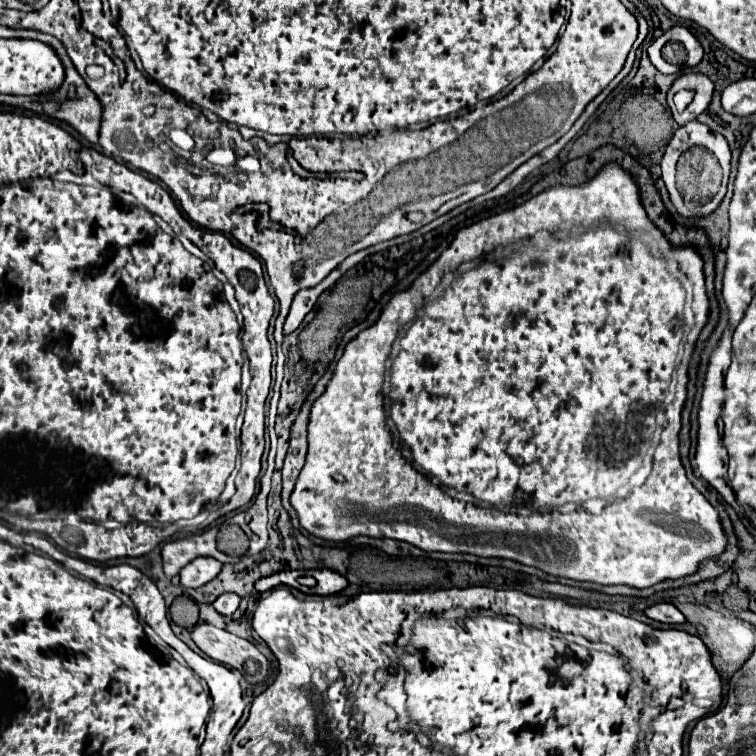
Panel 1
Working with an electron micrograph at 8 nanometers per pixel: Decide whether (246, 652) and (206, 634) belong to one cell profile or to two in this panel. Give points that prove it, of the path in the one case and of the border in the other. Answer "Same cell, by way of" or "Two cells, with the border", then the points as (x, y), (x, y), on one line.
Same cell, by way of (243, 652), (225, 639)

